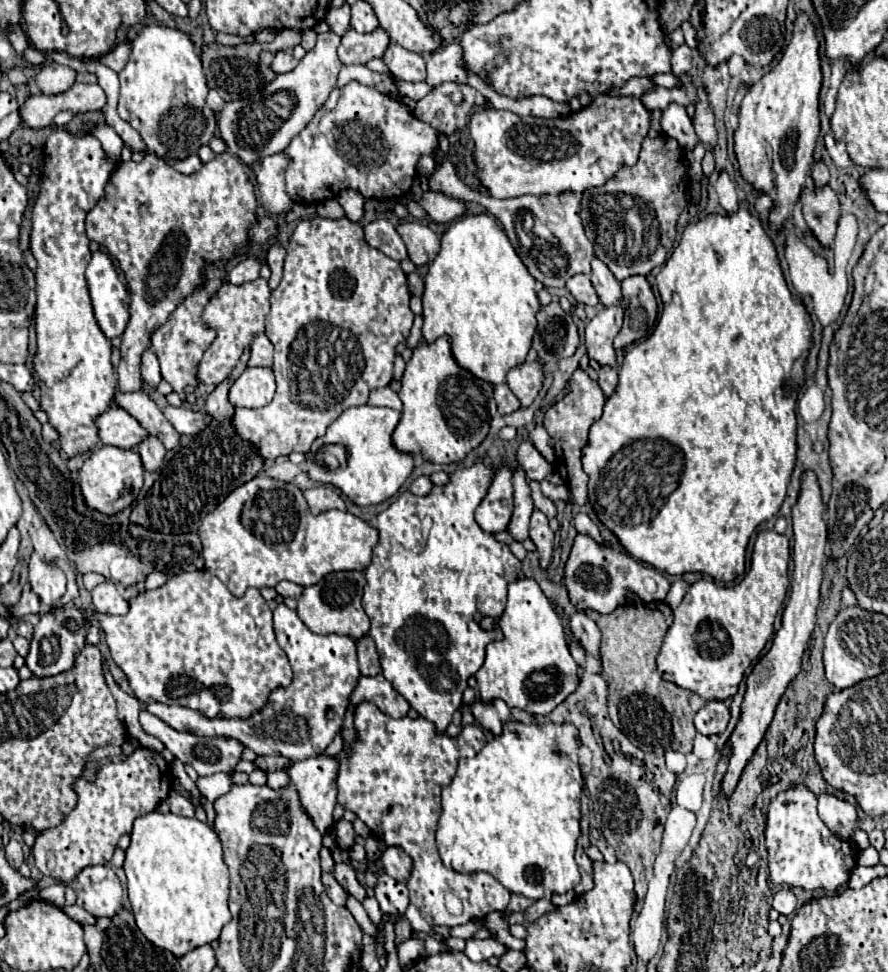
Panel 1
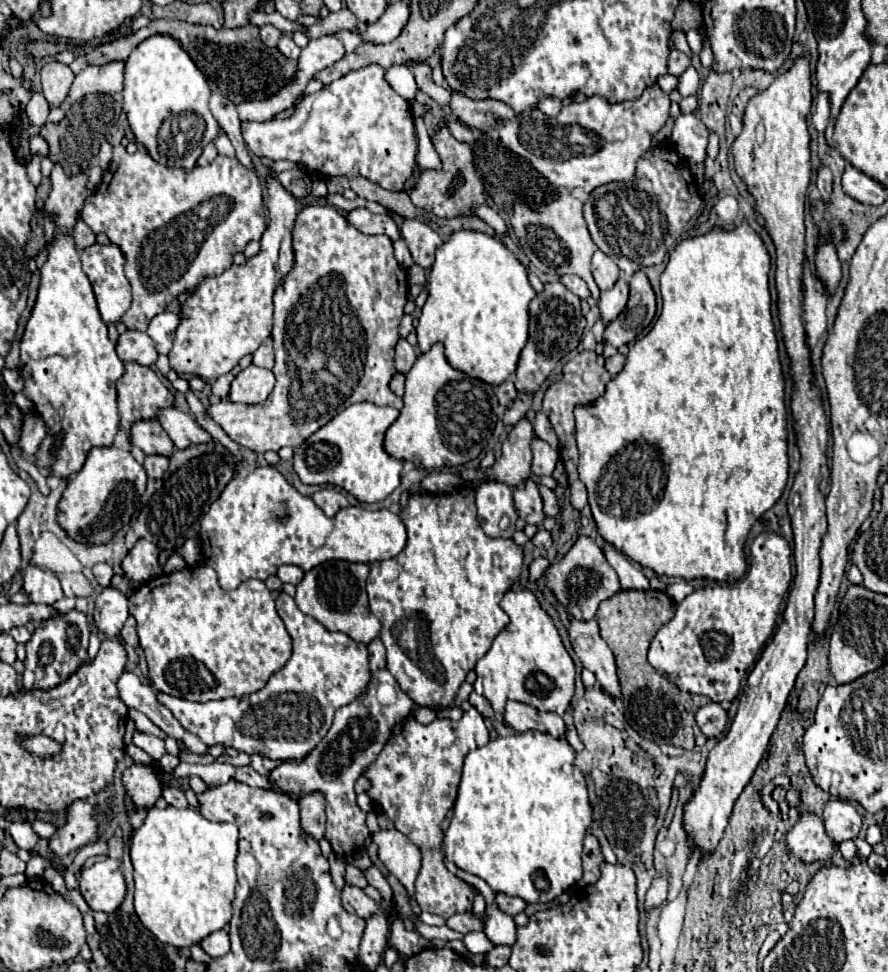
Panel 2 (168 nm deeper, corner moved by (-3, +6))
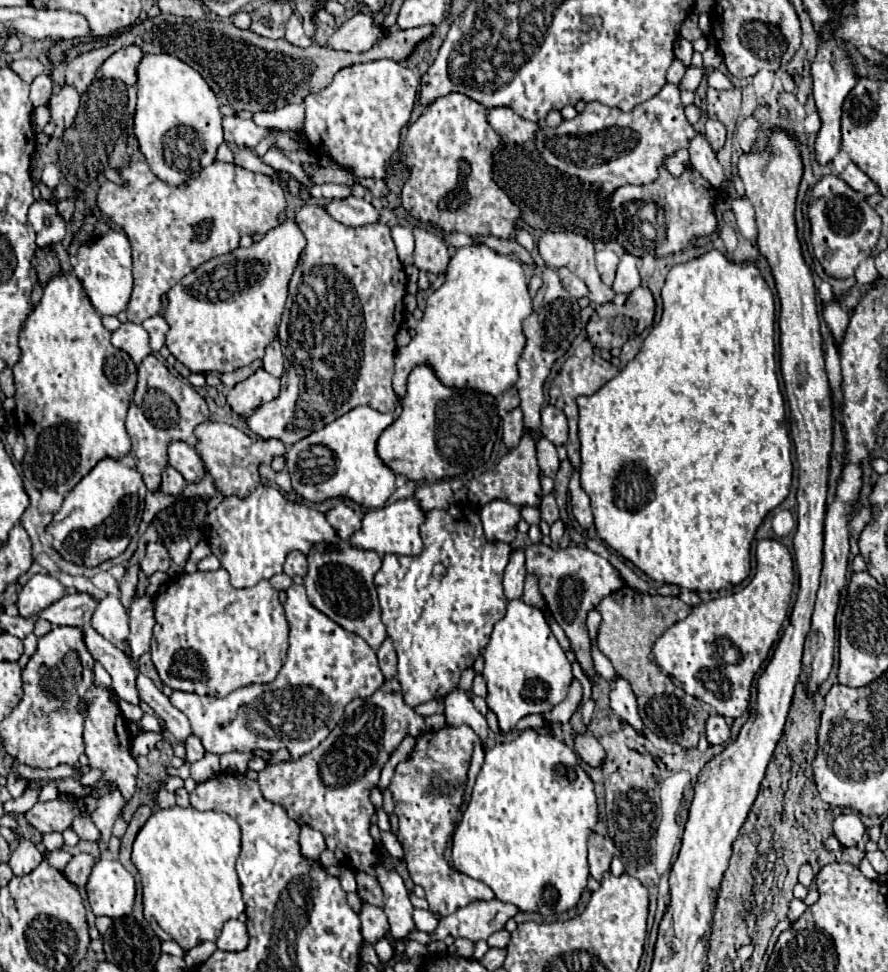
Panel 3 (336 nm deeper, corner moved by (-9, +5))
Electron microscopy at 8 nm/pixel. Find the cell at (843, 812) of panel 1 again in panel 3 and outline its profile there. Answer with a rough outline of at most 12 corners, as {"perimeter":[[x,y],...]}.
{"perimeter":[[843,812],[833,832],[843,846],[857,846],[865,824],[855,812]]}

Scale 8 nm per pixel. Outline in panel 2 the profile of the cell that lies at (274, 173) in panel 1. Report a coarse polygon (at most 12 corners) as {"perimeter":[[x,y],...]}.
{"perimeter":[[271,165],[261,251],[179,309],[169,365],[217,379],[273,327],[293,269],[295,197]]}

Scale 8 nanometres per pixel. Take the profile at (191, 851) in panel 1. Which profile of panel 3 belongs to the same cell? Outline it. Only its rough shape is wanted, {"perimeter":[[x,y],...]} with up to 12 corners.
{"perimeter":[[171,806],[133,842],[145,920],[189,950],[245,910],[241,830]]}

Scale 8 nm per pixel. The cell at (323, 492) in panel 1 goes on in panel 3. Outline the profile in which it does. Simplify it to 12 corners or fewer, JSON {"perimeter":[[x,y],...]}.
{"perimeter":[[345,502],[327,512],[341,538],[359,530],[361,520]]}

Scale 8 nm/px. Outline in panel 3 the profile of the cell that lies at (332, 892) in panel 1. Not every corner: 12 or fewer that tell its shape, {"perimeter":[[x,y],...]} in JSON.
{"perimeter":[[363,902],[361,934],[375,944],[387,938],[389,922],[383,908]]}

